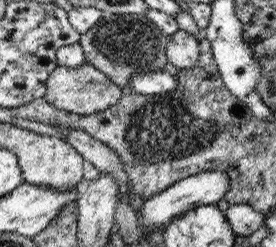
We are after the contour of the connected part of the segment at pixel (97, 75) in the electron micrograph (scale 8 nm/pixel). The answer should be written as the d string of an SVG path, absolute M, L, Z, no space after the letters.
M86 61L78 67L56 66L47 77L46 91L42 97L62 113L90 115L98 110L108 109L123 94L122 90L102 72L94 69Z

